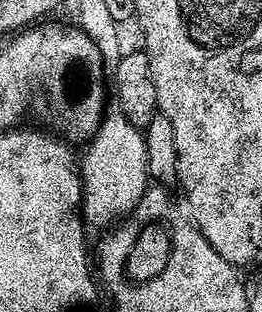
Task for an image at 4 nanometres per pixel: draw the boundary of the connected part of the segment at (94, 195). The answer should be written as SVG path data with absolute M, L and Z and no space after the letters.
M113 108L101 119L88 146L85 159L82 157L79 162L81 212L90 227L109 226L124 214L132 215L150 185L145 135L138 127L130 124L120 110Z

